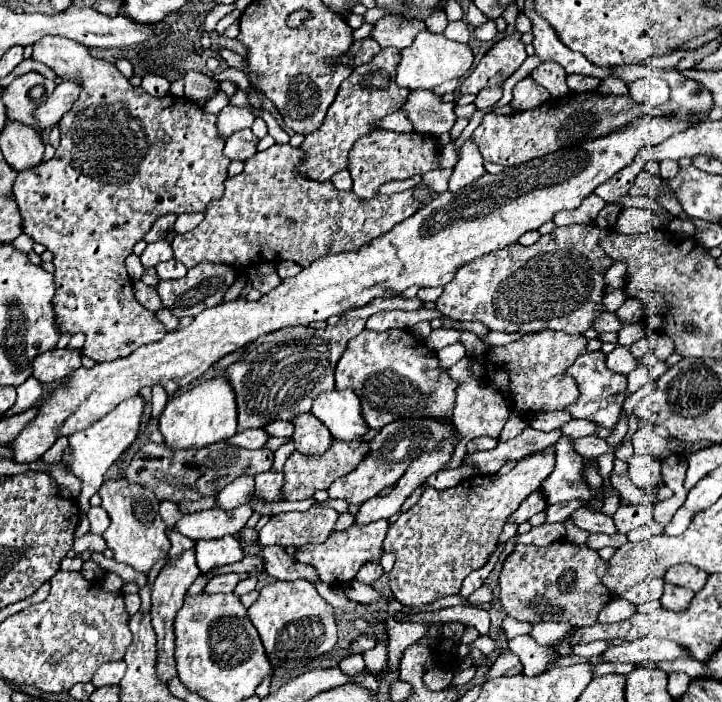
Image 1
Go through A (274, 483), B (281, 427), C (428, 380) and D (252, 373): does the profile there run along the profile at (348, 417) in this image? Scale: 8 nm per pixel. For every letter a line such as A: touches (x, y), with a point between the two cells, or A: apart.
A: apart
B: apart
C: touches (359, 402)
D: touches (317, 395)

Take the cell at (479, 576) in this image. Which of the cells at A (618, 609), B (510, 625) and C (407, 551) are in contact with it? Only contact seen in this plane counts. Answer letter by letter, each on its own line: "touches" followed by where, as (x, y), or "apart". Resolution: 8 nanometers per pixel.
A: apart
B: apart
C: touches (470, 573)

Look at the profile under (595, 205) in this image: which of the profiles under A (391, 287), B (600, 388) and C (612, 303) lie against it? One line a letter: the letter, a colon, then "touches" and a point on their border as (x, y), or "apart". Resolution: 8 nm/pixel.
A: touches (574, 208)
B: apart
C: apart

